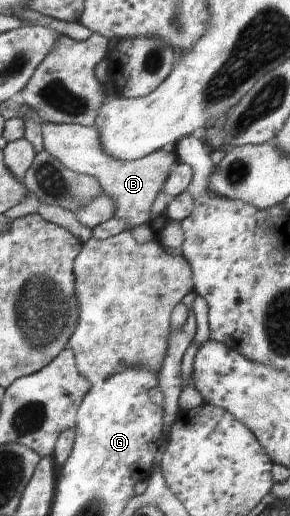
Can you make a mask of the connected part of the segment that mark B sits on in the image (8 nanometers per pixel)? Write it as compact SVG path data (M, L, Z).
M27 108L25 116L41 125L43 145L62 166L98 181L102 191L115 201L115 217L126 221L127 229L150 223L151 207L179 162L178 155L172 147L157 150L138 160L120 160L105 150L101 142L101 133L95 126L46 124L39 119L38 111L31 108Z

